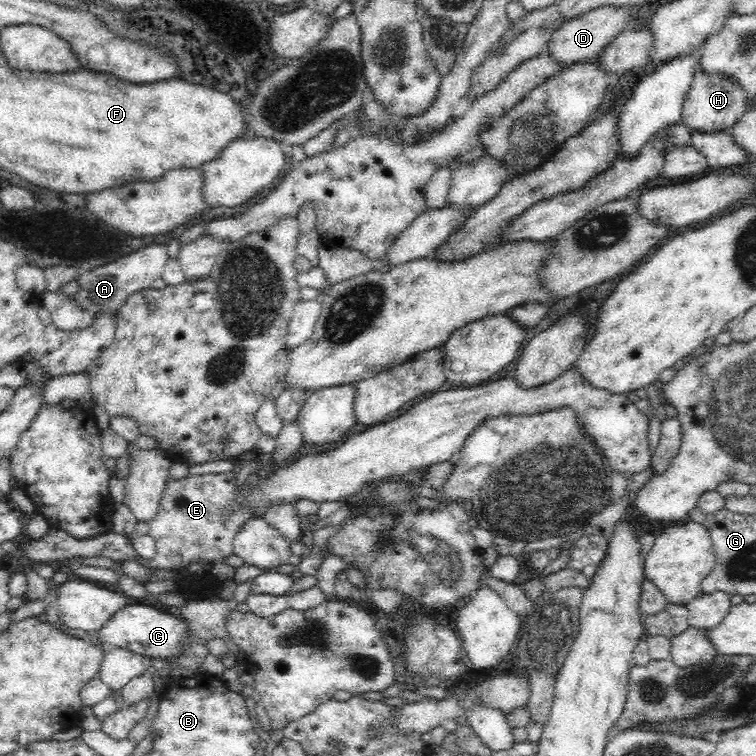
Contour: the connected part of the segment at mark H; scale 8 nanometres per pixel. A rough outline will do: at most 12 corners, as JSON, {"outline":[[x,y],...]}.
{"outline":[[696,69],[682,110],[692,133],[729,131],[750,96]]}

